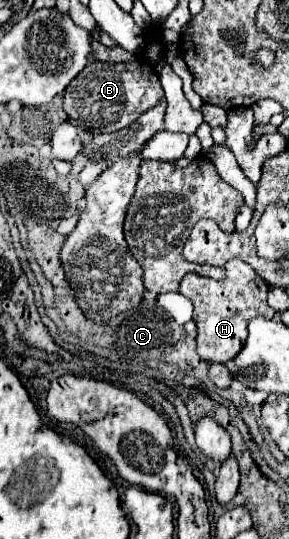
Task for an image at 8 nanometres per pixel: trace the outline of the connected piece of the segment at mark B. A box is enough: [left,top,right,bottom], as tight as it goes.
[64,61,164,133]

